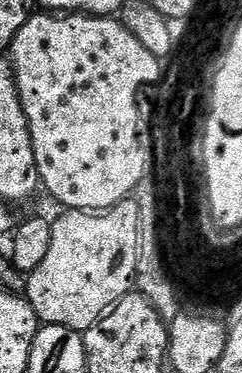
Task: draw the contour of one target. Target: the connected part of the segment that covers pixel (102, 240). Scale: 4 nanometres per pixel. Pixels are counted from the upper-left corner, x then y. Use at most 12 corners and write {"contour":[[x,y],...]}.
{"contour":[[133,198],[54,217],[27,276],[43,324],[84,333],[132,291]]}

